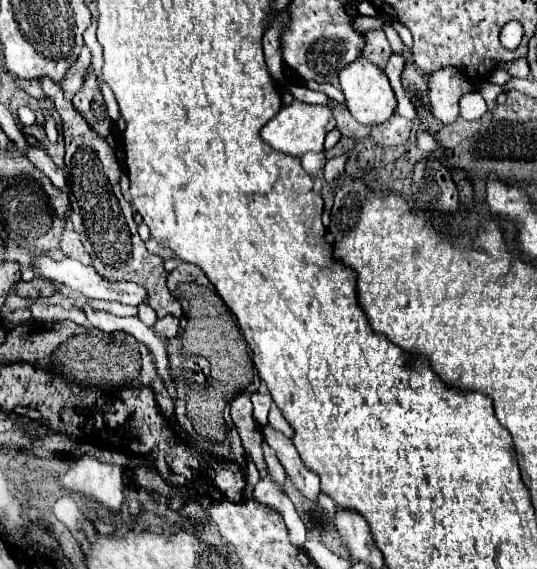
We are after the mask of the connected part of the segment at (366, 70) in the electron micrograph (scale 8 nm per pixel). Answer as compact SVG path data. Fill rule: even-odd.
M357 58L345 70L339 74L341 90L345 94L345 102L353 118L361 124L381 124L385 122L397 108L397 100L393 94L393 88L389 84L389 78L385 76L383 68L375 66L373 62L367 62L365 58Z

